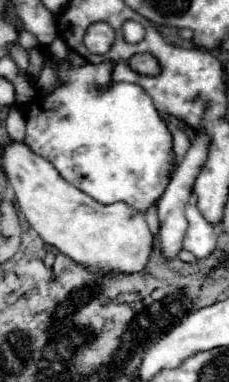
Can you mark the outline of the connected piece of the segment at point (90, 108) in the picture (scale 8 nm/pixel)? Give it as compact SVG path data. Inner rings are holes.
M63 62L57 70L57 76L63 84L47 96L39 94L31 104L25 106L25 144L35 154L49 160L67 182L71 182L97 202L125 202L137 212L147 212L165 192L171 178L169 174L175 168L173 136L155 110L153 100L141 86L111 80L113 66L113 62L103 62L99 66L85 64L81 68L71 68L69 62Z

